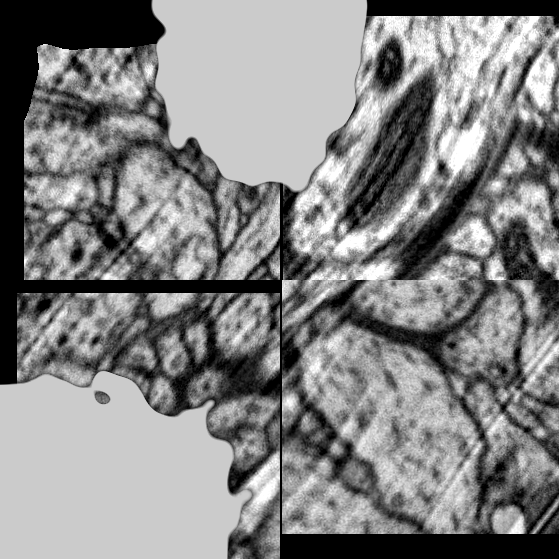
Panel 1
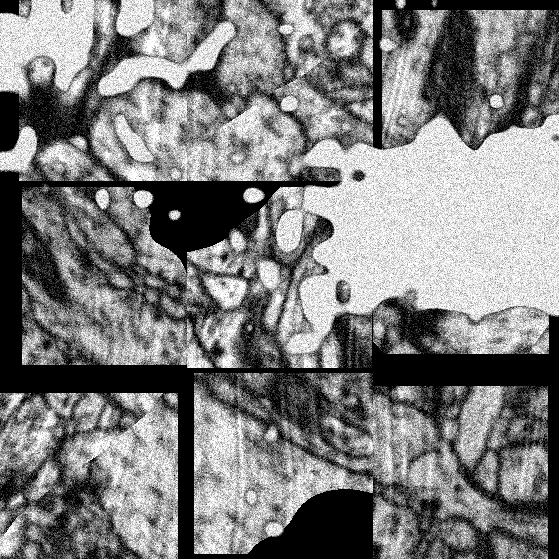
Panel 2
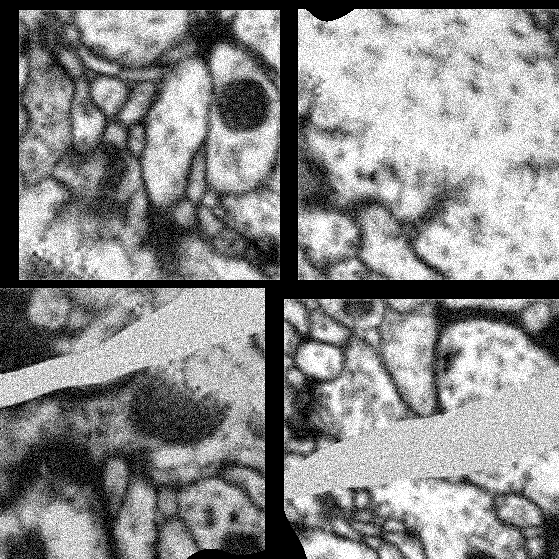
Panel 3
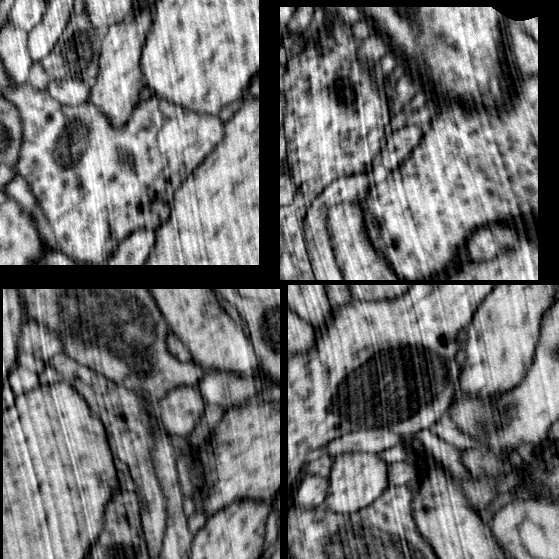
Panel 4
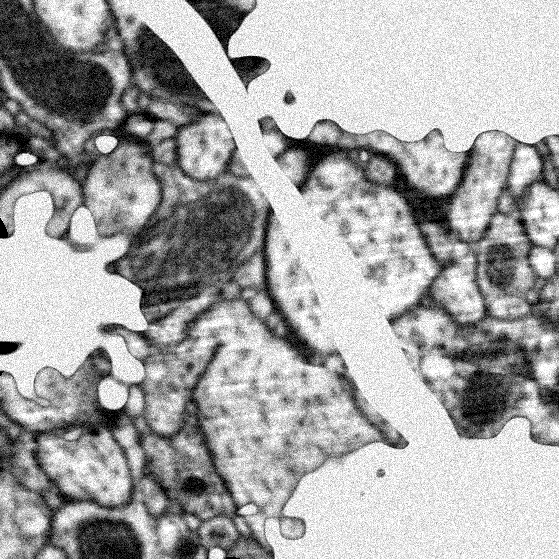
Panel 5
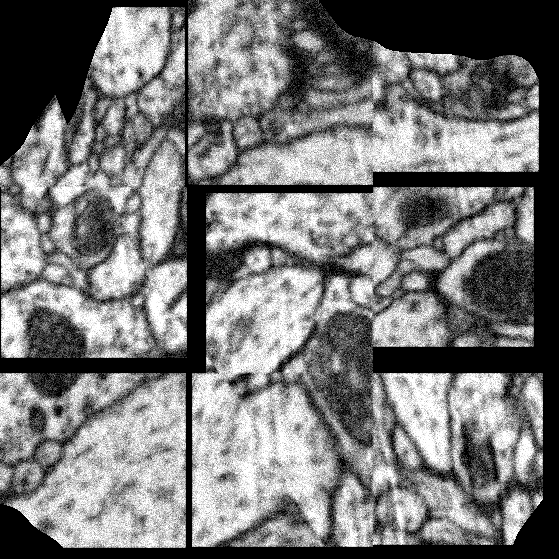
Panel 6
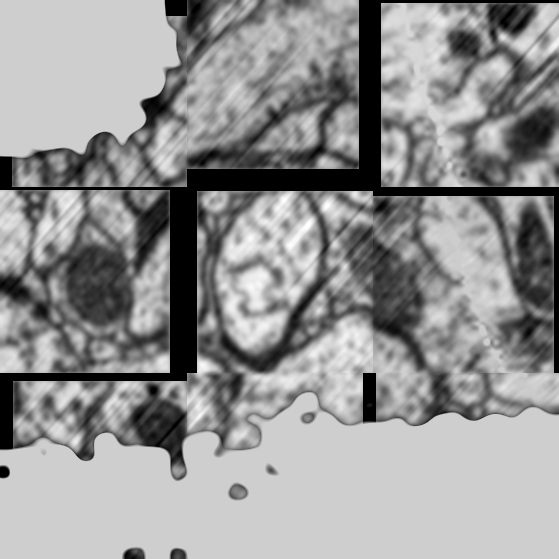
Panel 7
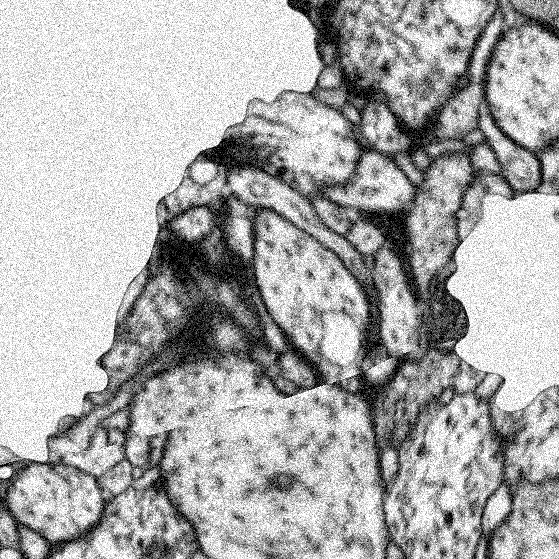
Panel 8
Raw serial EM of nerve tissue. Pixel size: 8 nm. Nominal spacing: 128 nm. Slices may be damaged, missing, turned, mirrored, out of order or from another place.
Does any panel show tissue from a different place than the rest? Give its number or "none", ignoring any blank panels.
none

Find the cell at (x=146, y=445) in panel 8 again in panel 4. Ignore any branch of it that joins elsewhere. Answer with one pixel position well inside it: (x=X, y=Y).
(x=125, y=426)

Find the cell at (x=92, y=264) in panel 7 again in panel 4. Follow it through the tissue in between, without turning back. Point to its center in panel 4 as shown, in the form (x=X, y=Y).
(x=75, y=54)

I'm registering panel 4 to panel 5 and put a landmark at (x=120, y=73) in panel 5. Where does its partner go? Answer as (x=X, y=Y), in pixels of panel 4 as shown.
(x=448, y=398)

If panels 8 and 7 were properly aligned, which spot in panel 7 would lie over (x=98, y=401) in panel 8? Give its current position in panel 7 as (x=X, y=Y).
(x=466, y=348)

